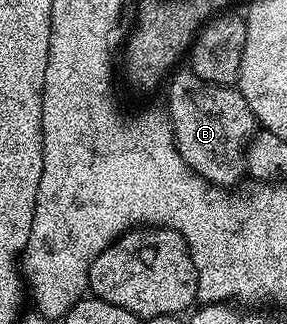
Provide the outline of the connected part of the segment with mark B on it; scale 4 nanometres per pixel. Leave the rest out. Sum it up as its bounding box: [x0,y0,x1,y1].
[165,68,257,188]

